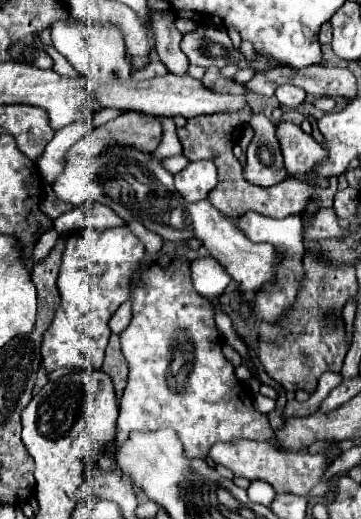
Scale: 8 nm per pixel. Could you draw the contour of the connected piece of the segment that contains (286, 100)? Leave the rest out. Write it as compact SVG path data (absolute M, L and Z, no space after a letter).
M286 83L286 85L282 85L282 87L276 89L276 97L278 97L280 105L294 109L294 107L298 107L304 101L306 93L304 93L304 89L298 89L298 87Z

